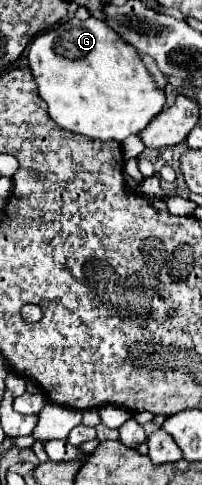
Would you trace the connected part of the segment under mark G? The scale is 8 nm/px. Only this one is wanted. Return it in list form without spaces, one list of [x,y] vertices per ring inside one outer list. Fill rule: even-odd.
[[[93,16],[87,20],[71,18],[51,32],[35,36],[27,58],[51,120],[87,138],[123,142],[127,136],[145,130],[165,104],[165,92],[157,88],[137,50]]]

